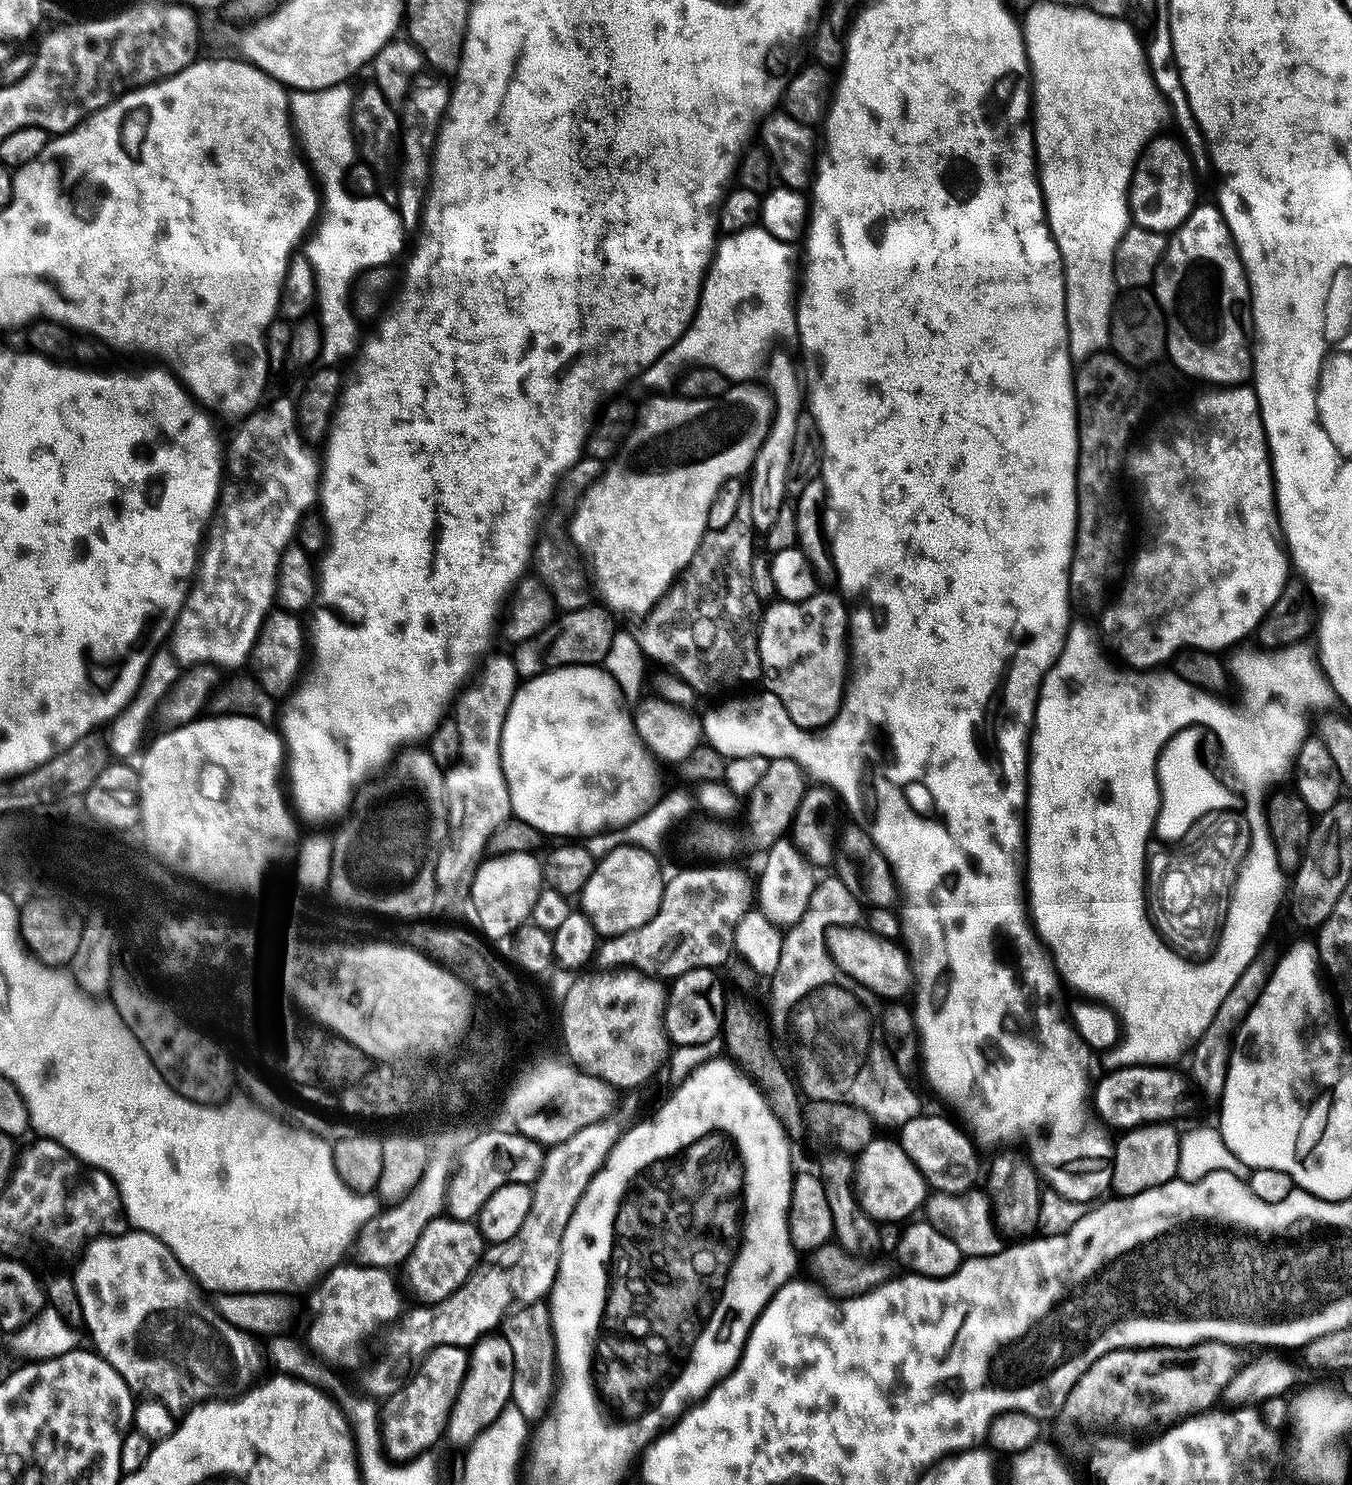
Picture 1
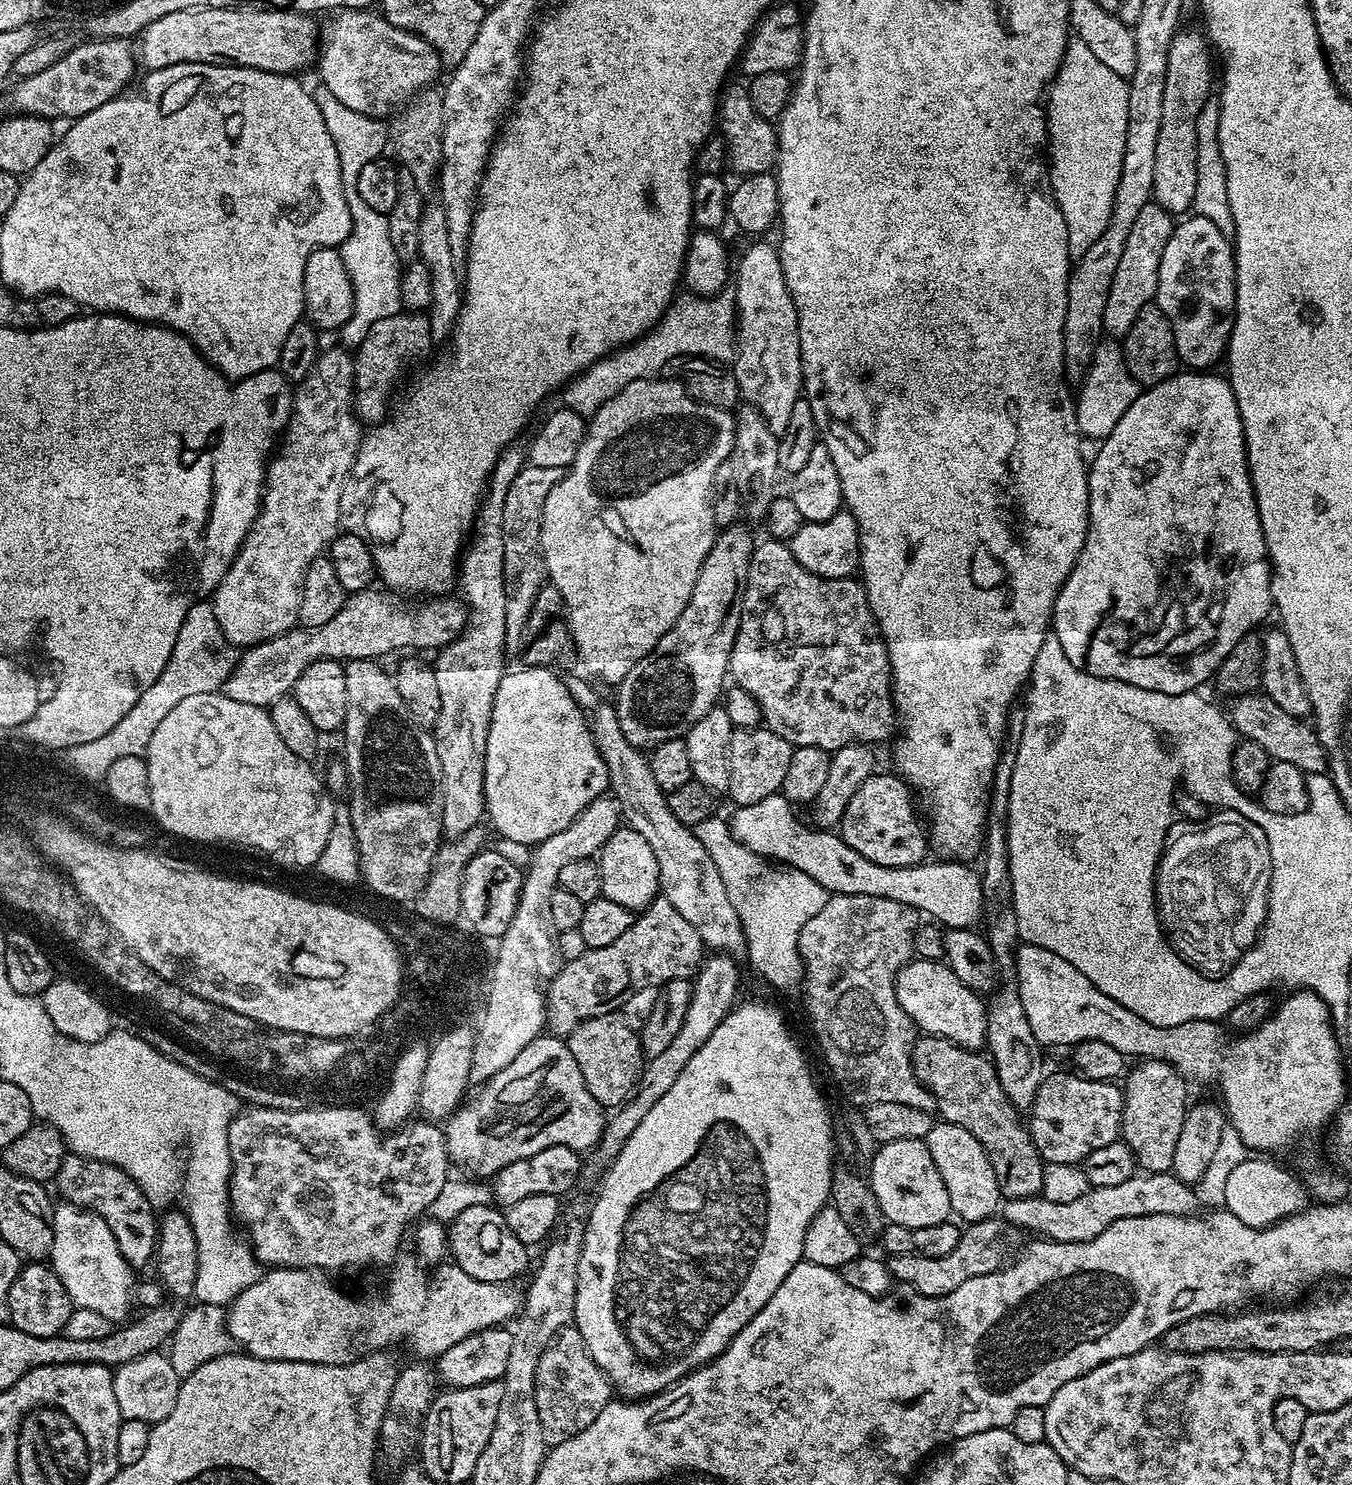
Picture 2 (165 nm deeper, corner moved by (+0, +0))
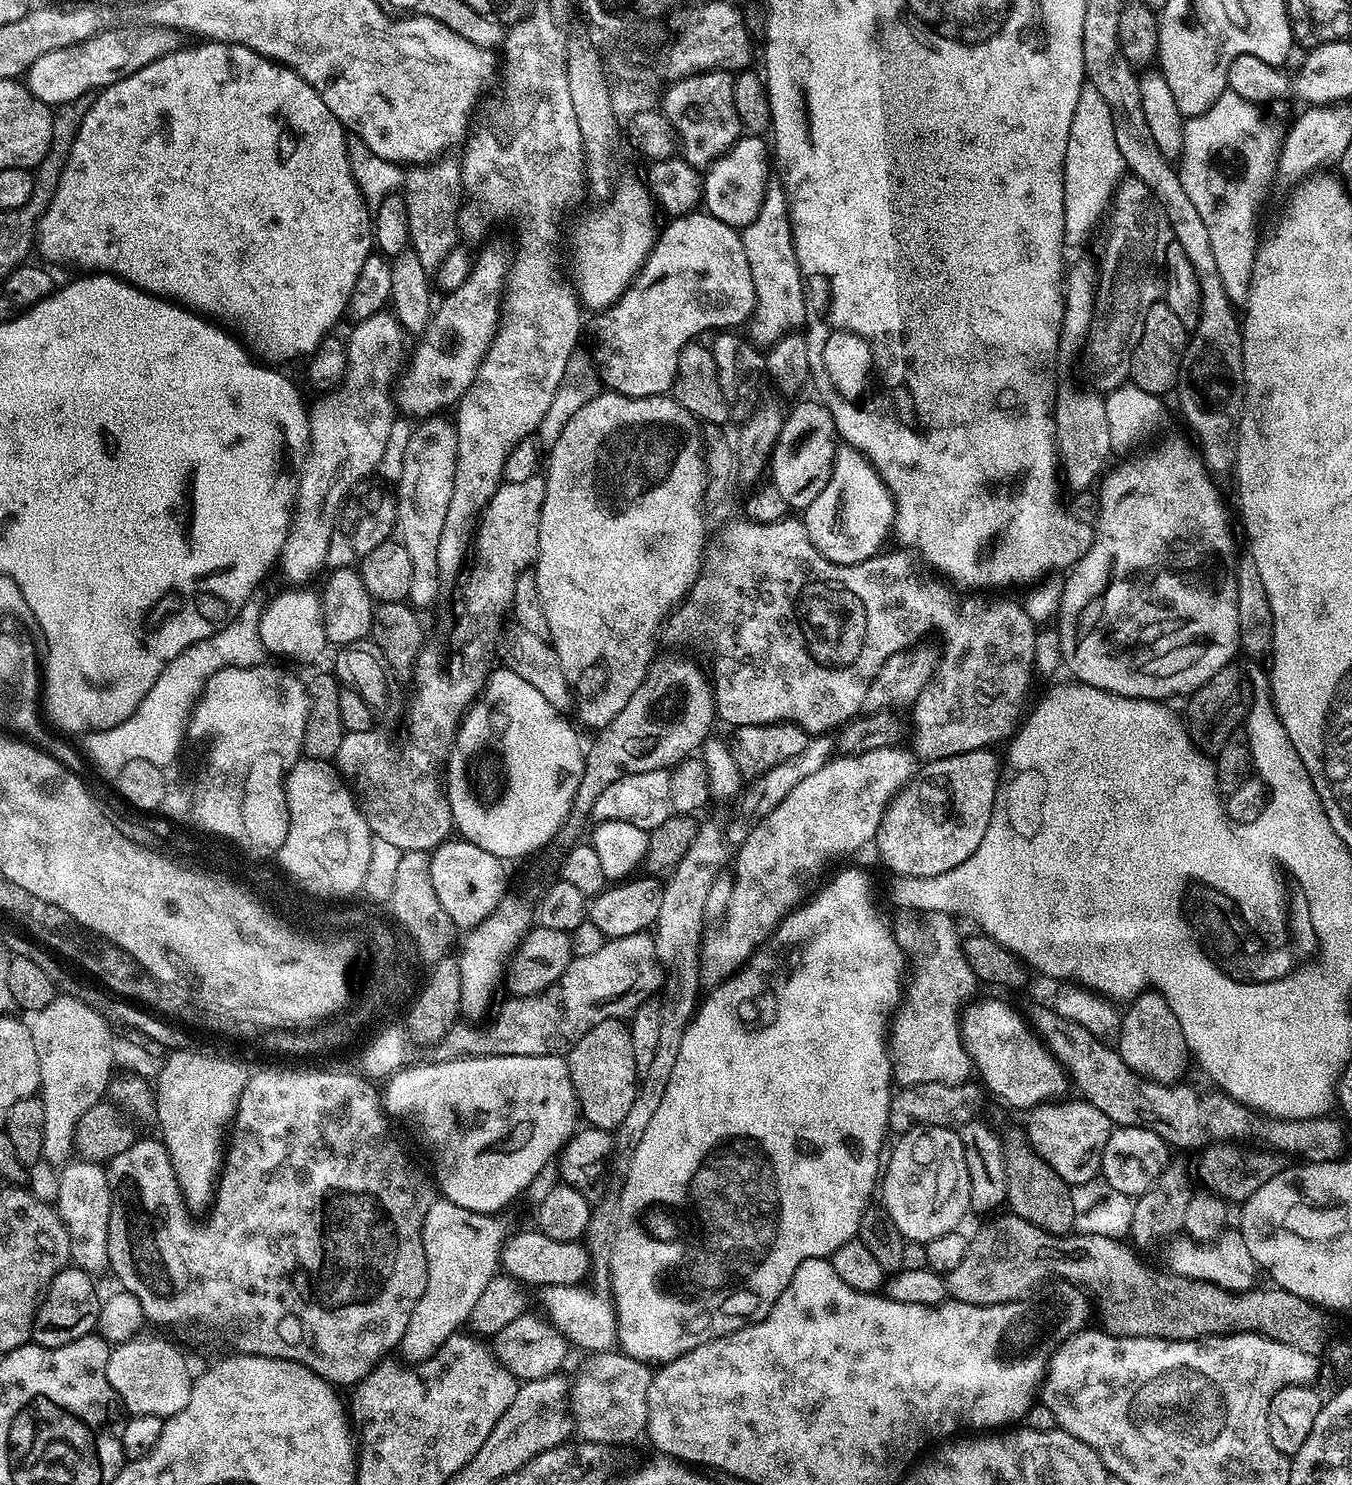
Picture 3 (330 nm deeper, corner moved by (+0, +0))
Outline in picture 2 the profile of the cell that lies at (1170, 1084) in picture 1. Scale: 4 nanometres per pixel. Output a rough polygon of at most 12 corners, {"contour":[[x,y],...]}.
{"contour":[[1045,1075],[1026,1127],[1049,1164],[1079,1165],[1122,1132],[1124,1093]]}

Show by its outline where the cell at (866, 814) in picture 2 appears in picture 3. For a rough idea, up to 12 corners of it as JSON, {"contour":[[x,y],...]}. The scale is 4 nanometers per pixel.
{"contour":[[1001,761],[925,763],[874,848],[889,873],[937,876],[982,842]]}

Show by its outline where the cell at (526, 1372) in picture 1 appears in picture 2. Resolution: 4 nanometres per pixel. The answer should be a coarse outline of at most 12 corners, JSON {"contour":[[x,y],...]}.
{"contour":[[580,1331],[542,1354],[535,1402],[545,1445],[586,1430],[613,1396]]}

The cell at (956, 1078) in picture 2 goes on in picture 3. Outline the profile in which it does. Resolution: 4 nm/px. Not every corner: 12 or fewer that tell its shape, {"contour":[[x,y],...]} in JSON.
{"contour":[[1023,1131],[1003,1137],[1011,1215],[1073,1231],[1071,1189]]}

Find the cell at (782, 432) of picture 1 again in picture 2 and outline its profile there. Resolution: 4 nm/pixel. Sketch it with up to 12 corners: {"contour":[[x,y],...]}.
{"contour":[[780,249],[740,256],[741,397],[776,437],[802,399],[798,310]]}

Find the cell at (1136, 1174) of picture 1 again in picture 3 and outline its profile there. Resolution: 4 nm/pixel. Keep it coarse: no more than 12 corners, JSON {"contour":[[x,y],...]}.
{"contour":[[1158,992],[1119,1017],[1118,1051],[1155,1084],[1183,1081],[1190,1053]]}

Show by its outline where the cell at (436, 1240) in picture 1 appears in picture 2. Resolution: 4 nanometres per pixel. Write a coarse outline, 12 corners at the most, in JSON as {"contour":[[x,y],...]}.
{"contour":[[499,1207],[447,1225],[451,1259],[478,1282],[527,1273],[529,1249]]}

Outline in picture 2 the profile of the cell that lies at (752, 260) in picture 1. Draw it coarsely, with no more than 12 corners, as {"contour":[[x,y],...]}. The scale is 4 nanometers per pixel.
{"contour":[[681,295],[651,332],[572,377],[563,407],[590,418],[675,356],[736,355],[731,295]]}

